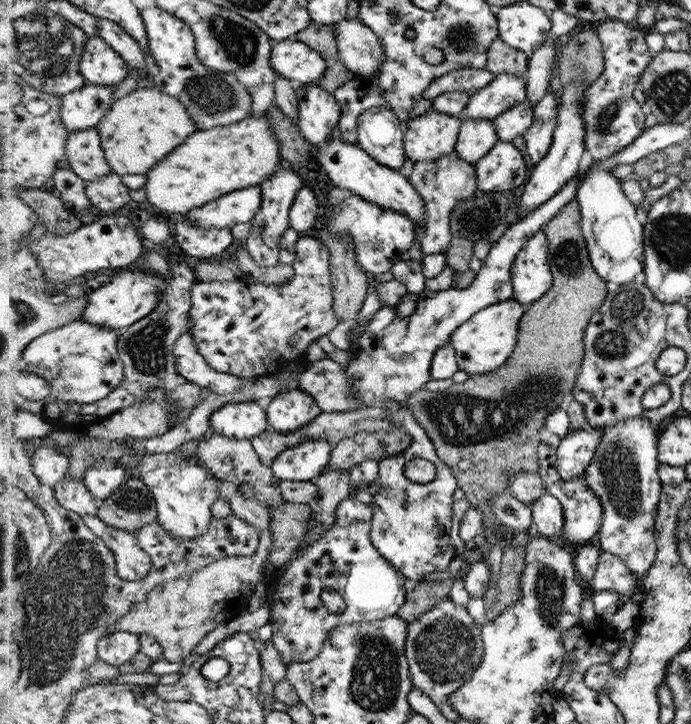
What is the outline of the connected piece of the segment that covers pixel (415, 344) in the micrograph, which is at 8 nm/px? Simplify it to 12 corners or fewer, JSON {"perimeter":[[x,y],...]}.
{"perimeter":[[578,171],[493,242],[465,289],[384,305],[348,333],[343,372],[363,407],[406,402],[452,333],[513,296],[528,238],[576,198]]}

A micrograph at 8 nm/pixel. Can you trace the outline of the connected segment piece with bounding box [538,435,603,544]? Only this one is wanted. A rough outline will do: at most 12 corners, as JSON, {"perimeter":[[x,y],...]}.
{"perimeter":[[540,441],[539,476],[562,505],[564,540],[588,544],[603,524],[585,474],[561,479],[556,446]]}

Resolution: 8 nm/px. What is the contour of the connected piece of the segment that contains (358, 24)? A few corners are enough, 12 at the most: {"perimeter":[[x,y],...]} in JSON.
{"perimeter":[[358,17],[334,25],[338,60],[356,76],[375,78],[384,46]]}

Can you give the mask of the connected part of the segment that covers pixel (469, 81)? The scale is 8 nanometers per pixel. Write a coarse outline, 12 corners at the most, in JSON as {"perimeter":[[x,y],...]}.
{"perimeter":[[485,68],[452,70],[438,78],[422,98],[466,91],[472,96],[492,82]]}

